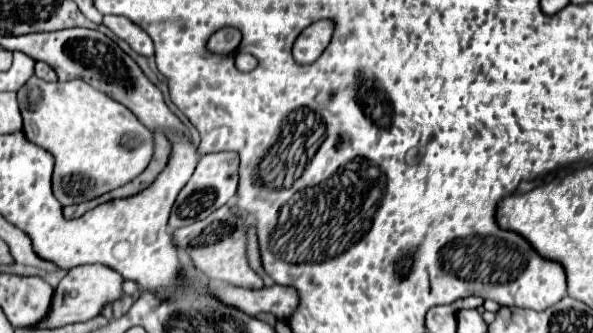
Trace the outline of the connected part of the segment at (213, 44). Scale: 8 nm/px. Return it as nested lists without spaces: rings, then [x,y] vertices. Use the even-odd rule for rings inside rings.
[[[233,27],[219,29],[207,43],[213,53],[233,53],[241,43],[241,33]]]

